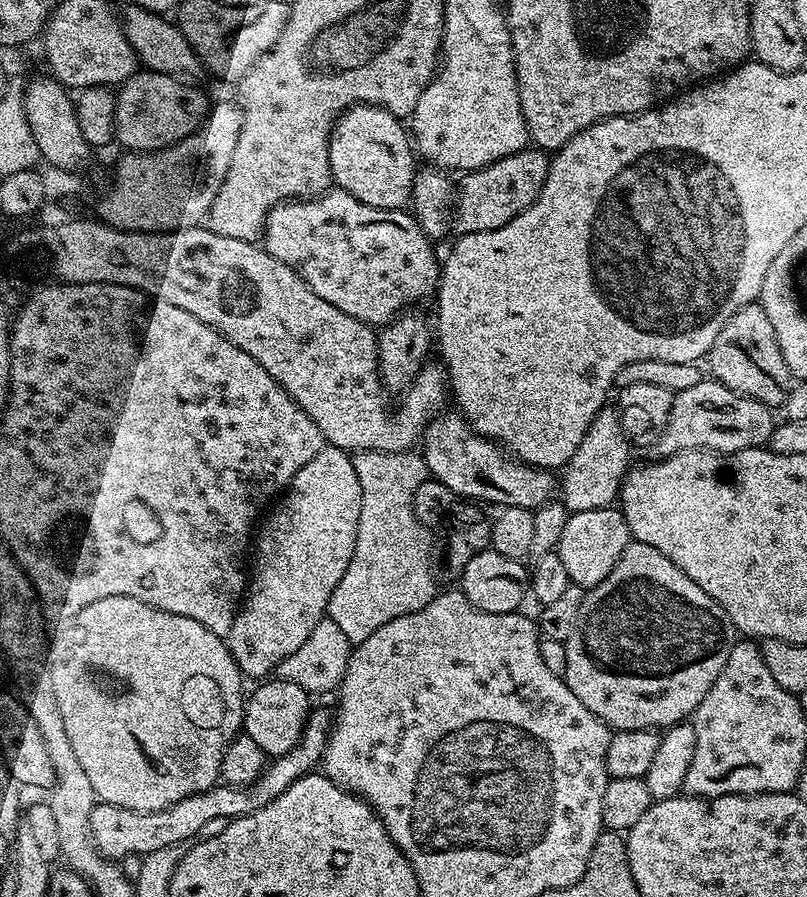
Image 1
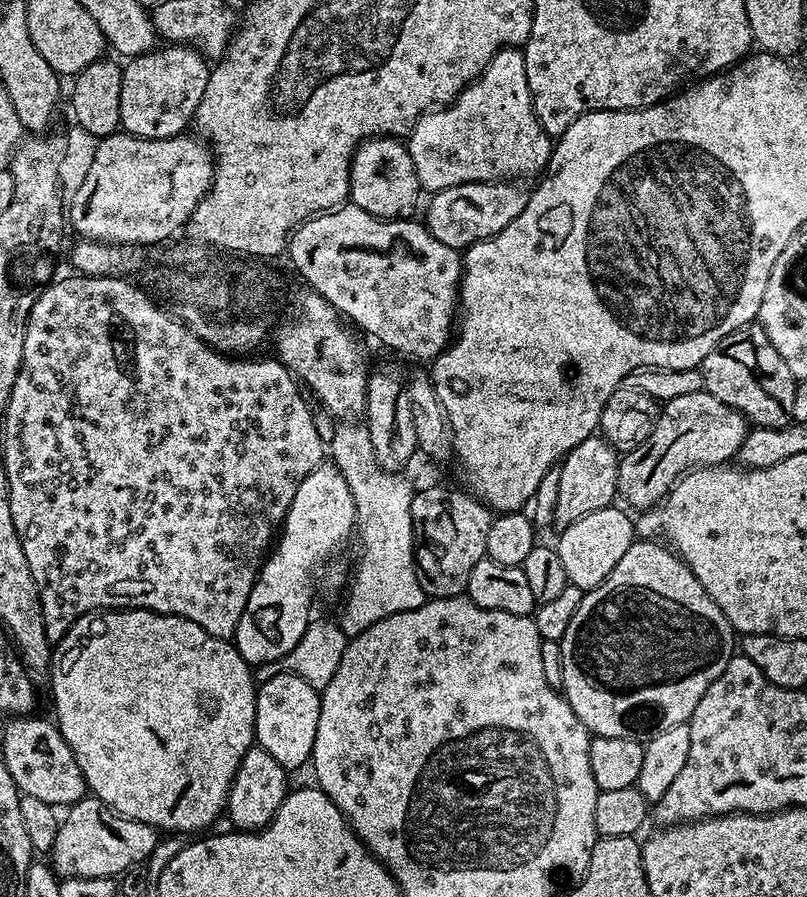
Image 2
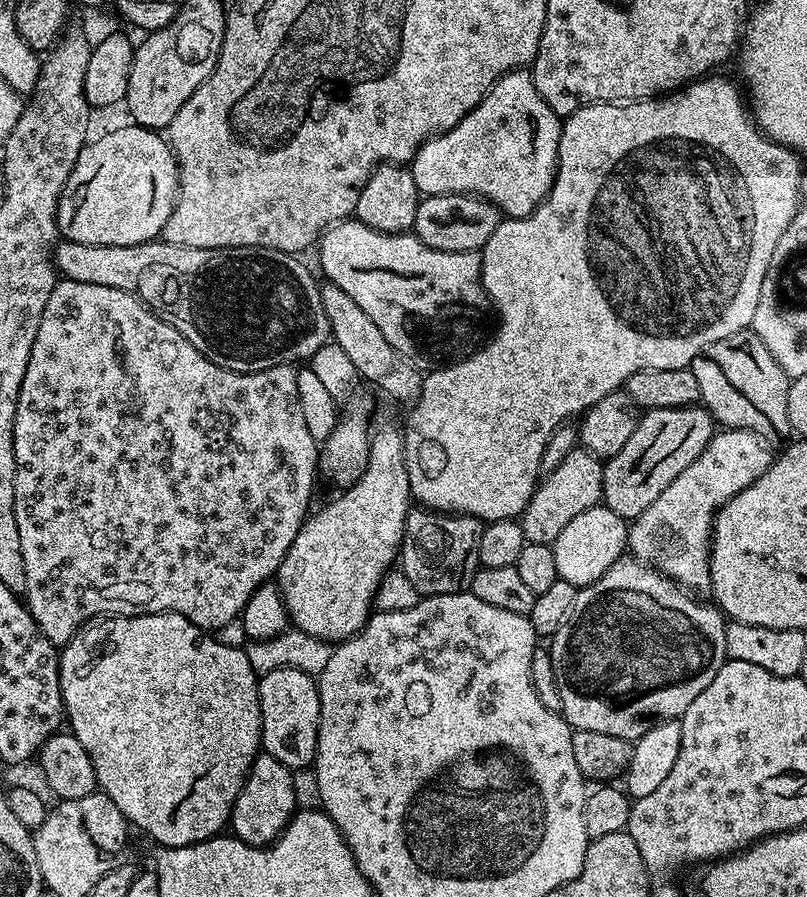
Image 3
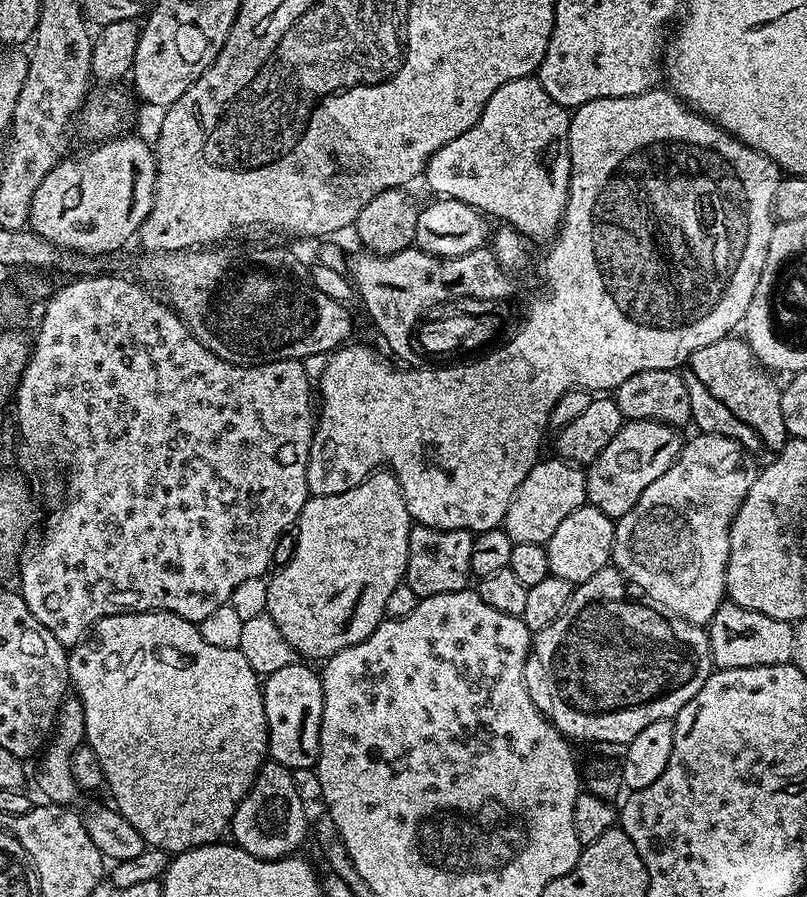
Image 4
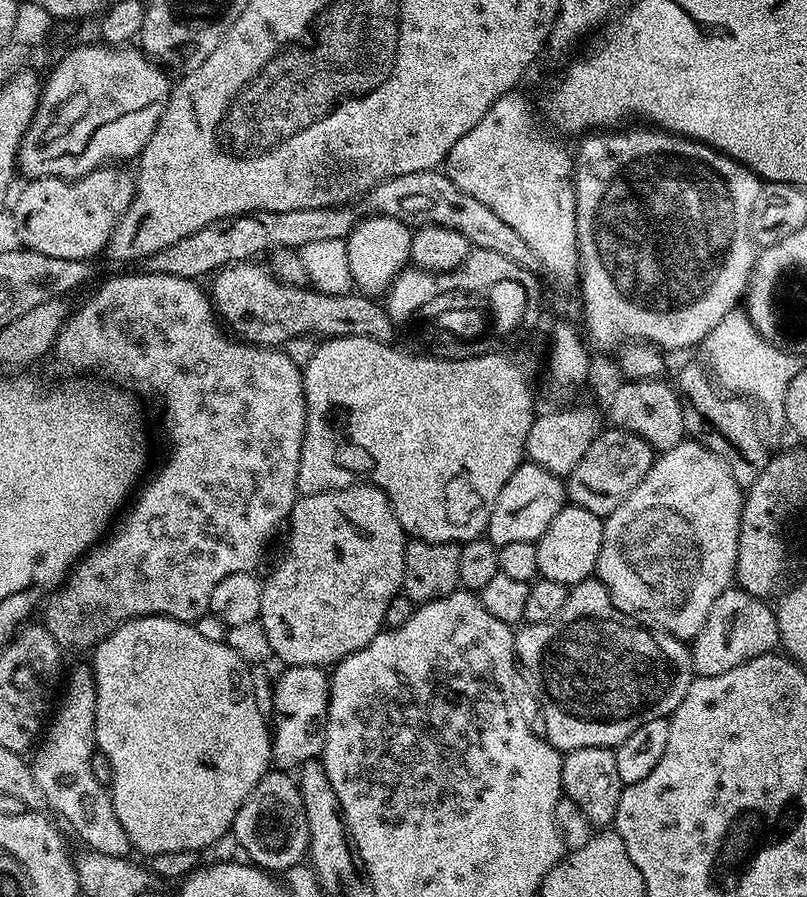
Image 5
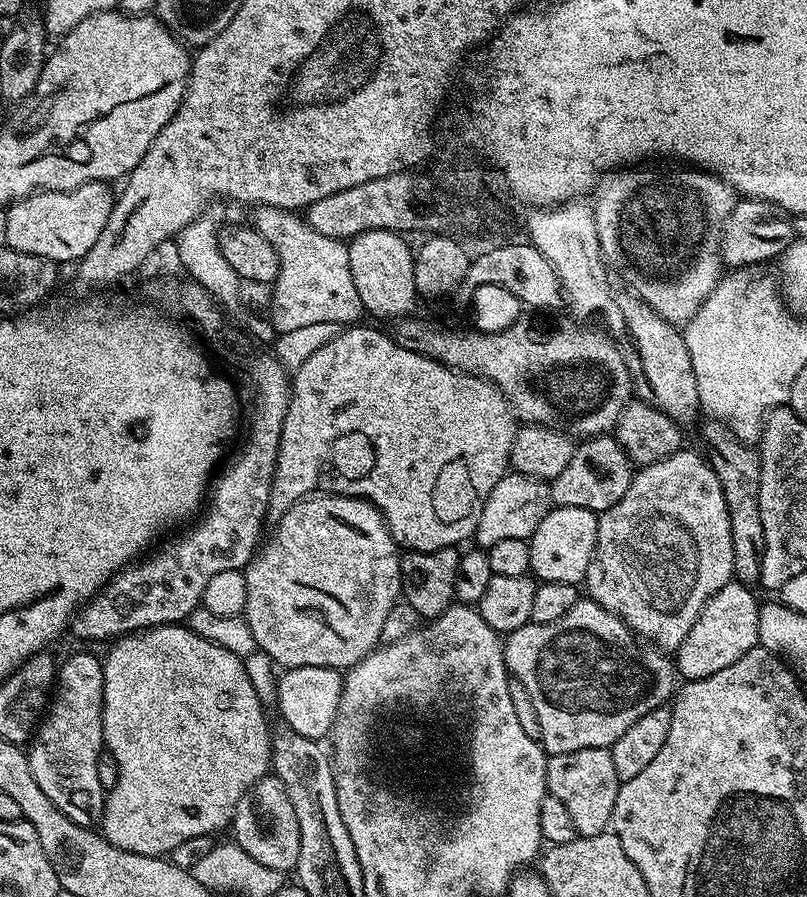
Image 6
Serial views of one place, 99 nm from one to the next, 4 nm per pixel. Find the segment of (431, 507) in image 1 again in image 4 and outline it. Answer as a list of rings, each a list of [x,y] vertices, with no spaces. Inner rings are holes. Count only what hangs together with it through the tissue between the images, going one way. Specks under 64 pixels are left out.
[[[416,524],[408,539],[408,565],[404,571],[406,588],[408,584],[416,598],[465,591],[469,587],[468,580],[473,579],[470,554],[474,554],[474,536],[466,529],[438,530]]]

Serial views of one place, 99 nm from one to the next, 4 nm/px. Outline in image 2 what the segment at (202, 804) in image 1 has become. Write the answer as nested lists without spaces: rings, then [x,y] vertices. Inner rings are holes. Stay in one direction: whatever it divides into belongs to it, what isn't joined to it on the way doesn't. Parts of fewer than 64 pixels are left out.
[[[83,798],[67,809],[51,855],[56,856],[54,868],[61,877],[119,877],[127,868],[143,865],[158,843],[157,829],[137,820],[120,816],[95,798]]]

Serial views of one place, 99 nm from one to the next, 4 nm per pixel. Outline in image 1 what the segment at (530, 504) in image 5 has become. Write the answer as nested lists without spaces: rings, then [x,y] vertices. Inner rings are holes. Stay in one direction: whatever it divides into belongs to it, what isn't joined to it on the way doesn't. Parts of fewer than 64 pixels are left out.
[[[611,406],[601,408],[596,420],[586,430],[574,458],[564,465],[558,480],[558,496],[569,513],[582,510],[598,510],[617,503],[620,486],[630,467],[628,461],[628,440],[624,437],[626,425],[621,413]]]

